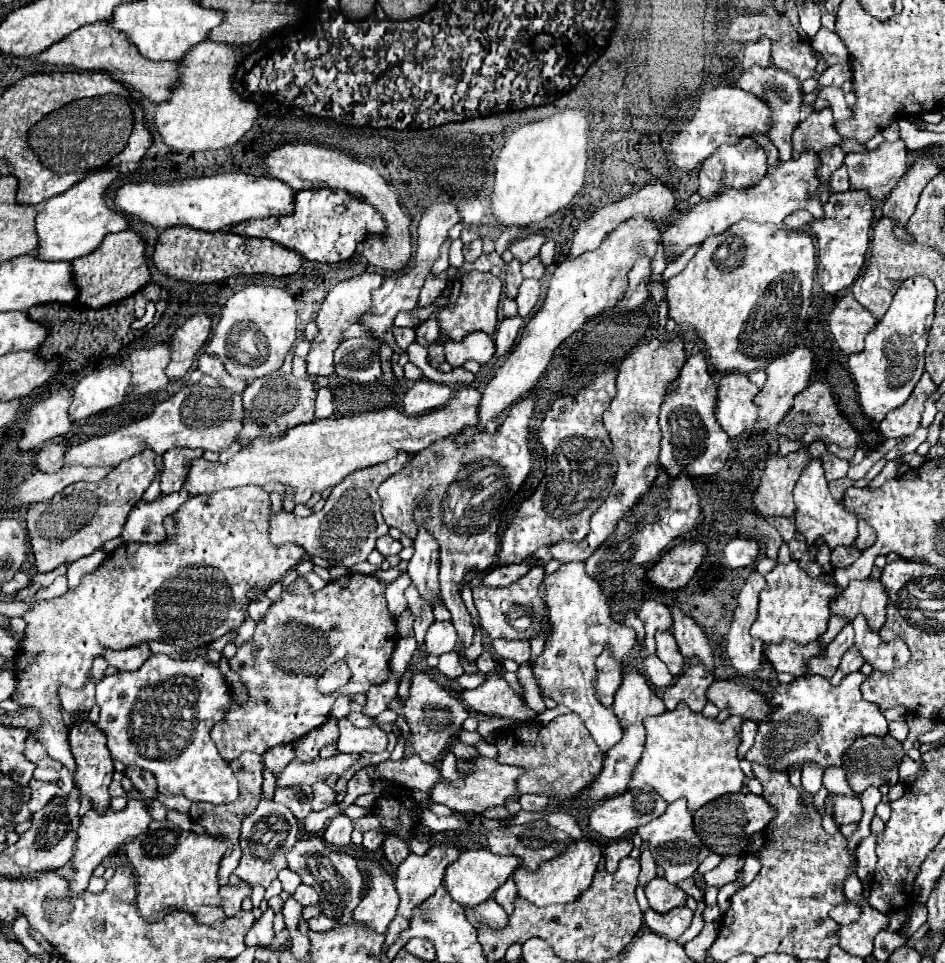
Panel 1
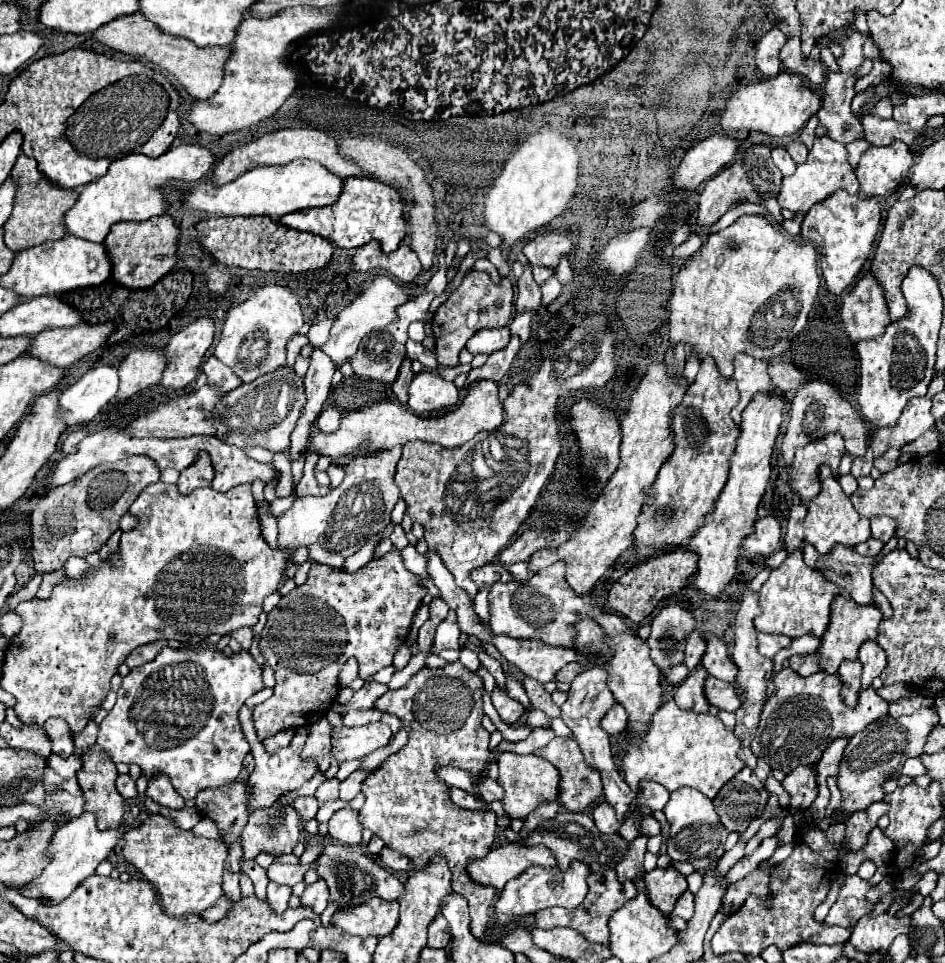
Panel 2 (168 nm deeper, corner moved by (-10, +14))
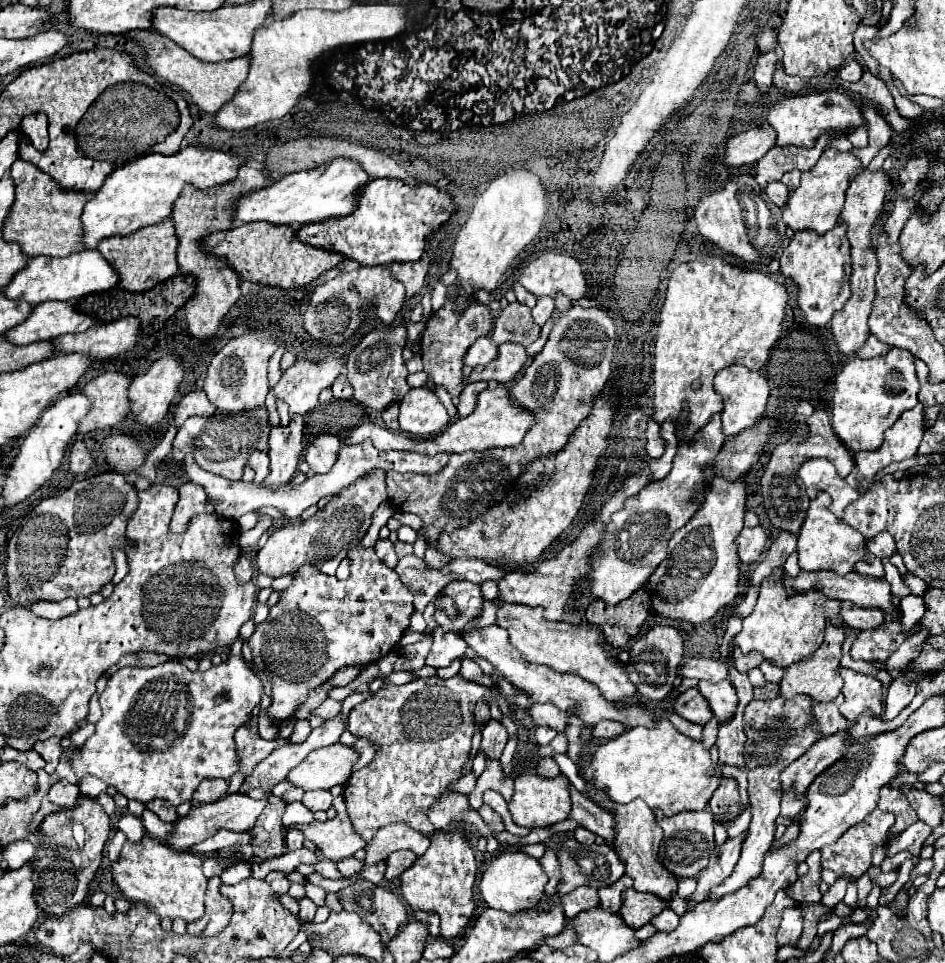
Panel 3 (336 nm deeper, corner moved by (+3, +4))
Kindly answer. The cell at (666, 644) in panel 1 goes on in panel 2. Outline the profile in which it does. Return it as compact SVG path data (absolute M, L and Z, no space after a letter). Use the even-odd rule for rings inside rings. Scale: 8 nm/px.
M691 632L687 638L685 638L687 646L685 646L685 666L689 670L695 670L699 666L699 660L703 656L703 650L705 650L705 642L703 638L699 636L699 632Z

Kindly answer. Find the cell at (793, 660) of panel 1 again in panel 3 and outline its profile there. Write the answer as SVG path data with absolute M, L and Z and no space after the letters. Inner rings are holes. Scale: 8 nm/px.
M734 648L734 650L732 650L730 660L732 660L732 664L734 664L740 672L746 672L746 670L756 668L756 666L762 664L762 660L758 660L758 656L754 656L754 652L752 652L750 656L744 656L740 648Z

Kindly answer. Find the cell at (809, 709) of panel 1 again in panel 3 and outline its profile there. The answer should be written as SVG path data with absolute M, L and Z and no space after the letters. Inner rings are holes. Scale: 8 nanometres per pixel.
M778 696L776 700L752 700L744 710L744 732L746 732L746 746L744 746L744 760L748 768L748 794L752 806L752 822L748 828L748 838L744 842L740 860L734 866L734 872L718 886L714 886L708 894L710 900L720 900L728 892L740 890L748 884L758 872L762 872L764 854L770 850L776 832L776 818L780 814L780 772L798 760L820 736L808 726L810 720L810 706L812 700L808 696L796 696L792 700L784 700Z

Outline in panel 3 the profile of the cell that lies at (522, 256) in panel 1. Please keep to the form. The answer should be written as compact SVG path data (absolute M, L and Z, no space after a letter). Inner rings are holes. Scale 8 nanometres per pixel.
M542 252L522 270L518 282L536 298L564 294L570 300L580 300L588 290L588 278L580 262L554 252Z

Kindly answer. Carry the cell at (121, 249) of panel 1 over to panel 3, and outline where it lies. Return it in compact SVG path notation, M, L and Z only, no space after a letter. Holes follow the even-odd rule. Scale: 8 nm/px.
M166 218L160 224L136 230L128 236L110 236L110 238L102 240L98 246L100 254L118 272L118 276L120 276L118 286L128 292L144 292L144 290L154 288L158 282L164 282L172 276L176 276L176 272L178 272L176 248L178 248L178 238L176 238L174 224L170 218Z

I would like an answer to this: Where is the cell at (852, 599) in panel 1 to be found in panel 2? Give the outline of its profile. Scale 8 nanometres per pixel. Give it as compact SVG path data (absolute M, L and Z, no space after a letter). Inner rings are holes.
M835 596L833 604L831 604L831 622L829 622L829 626L823 634L823 644L819 646L819 654L823 658L821 660L823 670L829 672L829 674L835 674L843 660L847 660L847 658L855 660L861 644L867 638L871 638L871 640L877 638L877 626L879 626L881 620L883 620L883 612L881 612L879 604L871 602L867 606L859 606L851 598L843 600L843 596Z

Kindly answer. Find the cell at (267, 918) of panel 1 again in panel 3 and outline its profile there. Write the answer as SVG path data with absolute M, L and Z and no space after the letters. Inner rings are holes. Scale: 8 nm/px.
M270 872L270 874L266 876L266 882L274 888L276 894L284 894L284 892L288 892L288 888L290 888L290 882L288 882L286 876L288 876L286 872Z

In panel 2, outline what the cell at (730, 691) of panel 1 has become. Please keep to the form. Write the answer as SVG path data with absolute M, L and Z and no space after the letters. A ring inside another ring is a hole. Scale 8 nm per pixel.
M711 676L705 682L705 694L707 694L709 704L715 704L717 708L727 710L727 712L735 712L743 704L743 698L739 696L737 684L723 682L723 680L717 680Z

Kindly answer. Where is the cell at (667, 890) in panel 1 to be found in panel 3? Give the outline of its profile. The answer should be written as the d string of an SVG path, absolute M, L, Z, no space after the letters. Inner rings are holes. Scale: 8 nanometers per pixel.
M634 888L624 892L624 902L620 908L620 916L626 924L630 924L630 928L638 930L644 924L648 924L656 914L660 914L666 908L666 904L662 904L662 900L658 900L658 896L650 896L648 892L636 892Z

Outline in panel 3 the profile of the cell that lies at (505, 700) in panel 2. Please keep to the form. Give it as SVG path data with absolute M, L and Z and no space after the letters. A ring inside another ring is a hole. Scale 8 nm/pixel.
M490 720L484 730L482 730L482 742L480 742L480 752L486 756L486 758L492 758L492 760L498 760L502 750L504 750L504 744L508 742L508 734L506 734L506 728L496 722L496 720Z

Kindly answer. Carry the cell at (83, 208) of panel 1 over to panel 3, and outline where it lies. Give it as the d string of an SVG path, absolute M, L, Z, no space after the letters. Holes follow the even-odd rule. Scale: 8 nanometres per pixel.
M186 146L172 156L164 154L146 154L134 162L128 162L116 168L104 182L104 186L92 196L92 200L84 206L82 224L84 224L84 244L86 248L98 248L98 242L108 236L126 236L144 226L158 224L172 214L172 206L176 198L182 194L186 184L194 188L212 188L220 184L228 184L236 178L238 168L242 166L240 156L202 148L202 146Z

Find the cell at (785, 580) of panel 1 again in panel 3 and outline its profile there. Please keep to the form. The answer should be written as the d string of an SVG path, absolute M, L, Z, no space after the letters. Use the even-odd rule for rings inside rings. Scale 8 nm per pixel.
M778 570L762 582L756 608L748 618L742 620L742 632L734 640L744 654L750 654L754 650L762 654L762 658L772 666L788 668L790 664L818 650L826 622L838 618L840 602L830 600L828 596L822 596L818 592L798 592L794 596L788 596L784 584L780 582L780 576L782 572Z

